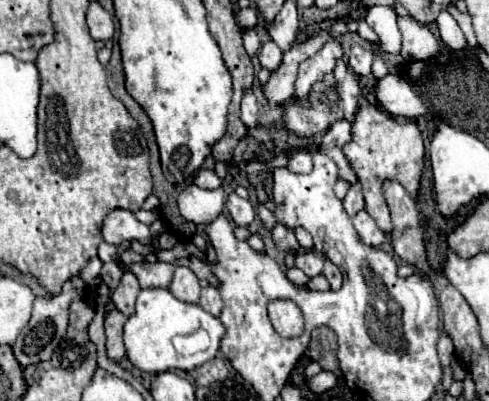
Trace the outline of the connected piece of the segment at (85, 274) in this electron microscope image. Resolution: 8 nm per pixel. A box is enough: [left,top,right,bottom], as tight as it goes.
[80,258,102,282]

